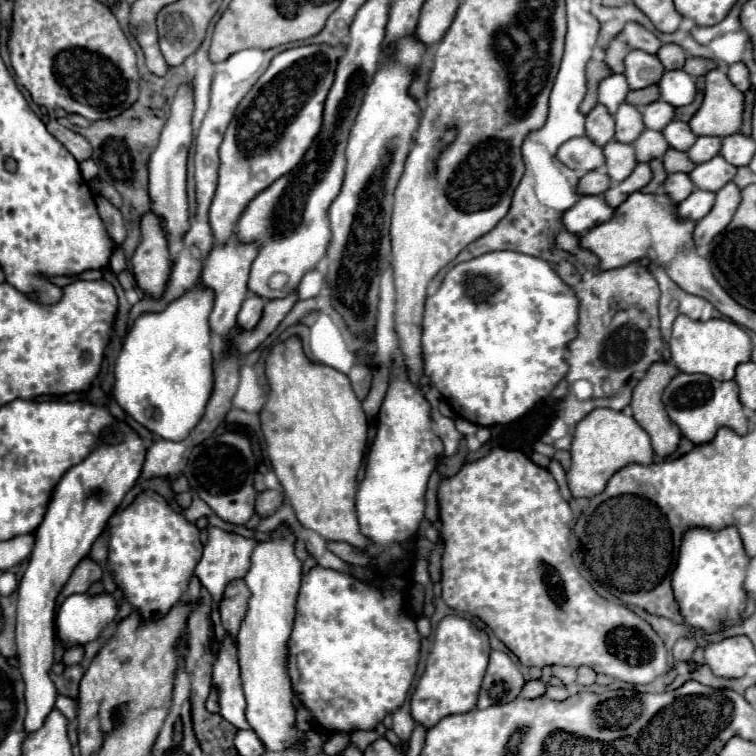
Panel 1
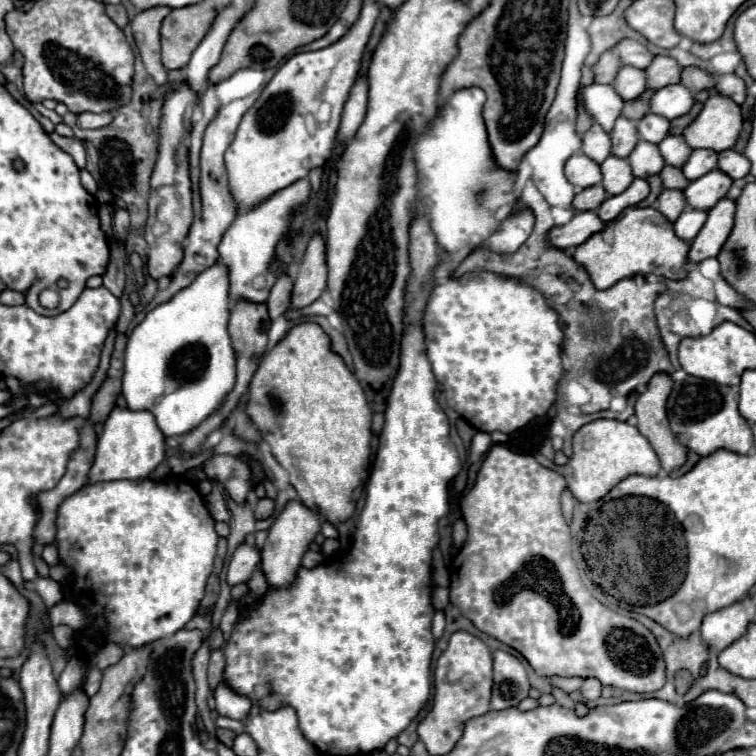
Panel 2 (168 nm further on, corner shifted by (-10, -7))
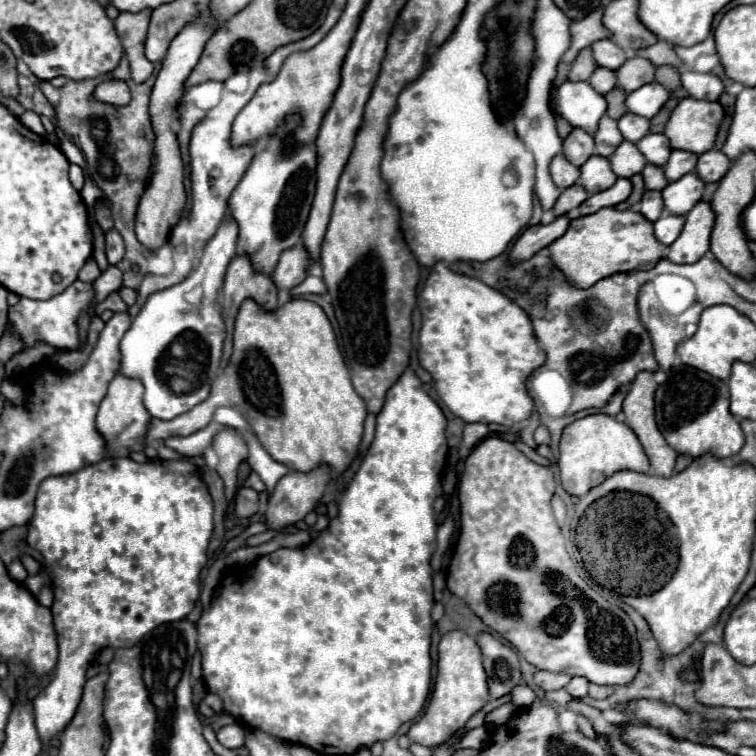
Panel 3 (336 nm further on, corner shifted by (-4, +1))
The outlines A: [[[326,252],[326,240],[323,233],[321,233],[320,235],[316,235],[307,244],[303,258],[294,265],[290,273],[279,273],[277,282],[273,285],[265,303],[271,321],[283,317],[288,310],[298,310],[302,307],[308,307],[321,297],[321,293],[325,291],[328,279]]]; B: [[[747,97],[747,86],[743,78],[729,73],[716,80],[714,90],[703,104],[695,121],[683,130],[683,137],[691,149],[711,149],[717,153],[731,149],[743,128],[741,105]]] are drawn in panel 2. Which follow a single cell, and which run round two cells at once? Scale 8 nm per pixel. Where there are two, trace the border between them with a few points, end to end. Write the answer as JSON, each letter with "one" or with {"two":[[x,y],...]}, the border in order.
{"A":{"two":[[290,272],[292,287],[288,309]]},"B":{"two":[[714,90],[732,98],[740,105]]}}

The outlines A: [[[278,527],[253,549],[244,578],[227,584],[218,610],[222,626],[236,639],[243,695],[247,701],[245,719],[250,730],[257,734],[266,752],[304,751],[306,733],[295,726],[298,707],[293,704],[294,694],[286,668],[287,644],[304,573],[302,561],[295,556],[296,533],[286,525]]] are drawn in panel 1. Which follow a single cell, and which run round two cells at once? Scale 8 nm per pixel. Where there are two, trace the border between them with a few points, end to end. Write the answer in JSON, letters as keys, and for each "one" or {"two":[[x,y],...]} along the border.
{"A":{"two":[[242,579],[248,589],[249,596],[236,638]]}}

